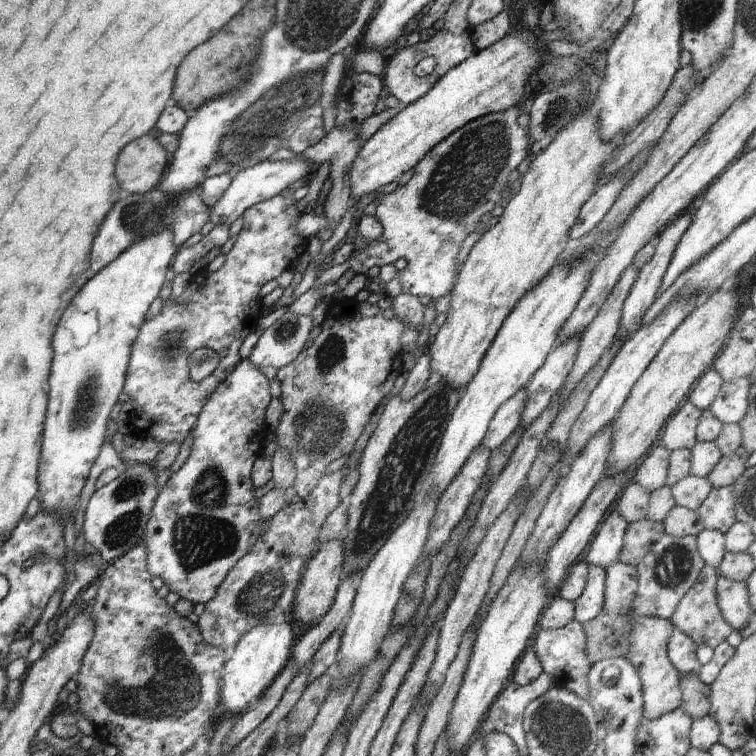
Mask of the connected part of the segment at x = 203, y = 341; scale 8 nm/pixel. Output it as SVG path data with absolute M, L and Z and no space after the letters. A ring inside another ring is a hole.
M292 188L286 189L274 198L259 202L251 206L243 214L243 226L237 235L236 242L226 255L226 261L217 272L209 273L205 270L193 275L192 282L177 298L169 298L163 302L160 314L152 320L145 321L140 327L138 338L132 344L130 364L126 372L126 380L119 402L132 402L134 407L126 421L133 429L136 438L150 436L161 445L177 441L181 443L190 434L197 423L197 416L202 412L204 404L208 402L210 394L235 369L243 356L239 354L243 340L256 331L257 320L264 309L261 302L260 289L267 282L278 278L286 268L297 260L298 256L307 251L308 239L296 234L294 226L300 220L301 213L294 199ZM198 348L212 348L220 356L220 363L215 371L199 382L190 379L188 369L188 356Z

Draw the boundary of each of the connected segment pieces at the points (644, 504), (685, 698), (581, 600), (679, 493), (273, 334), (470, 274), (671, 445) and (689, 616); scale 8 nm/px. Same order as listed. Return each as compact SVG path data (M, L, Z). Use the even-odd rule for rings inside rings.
M633 480L624 487L613 508L624 516L626 522L644 520L649 505L649 493Z
M679 674L682 700L680 708L692 720L702 718L710 710L710 685L702 684L697 674Z
M587 564L588 576L586 576L586 588L582 594L575 600L576 612L574 612L574 621L584 624L594 620L602 608L605 600L605 570L594 564Z
M690 474L671 486L671 491L676 505L697 511L710 494L712 487L706 477L697 477Z
M283 314L274 324L259 331L260 338L246 358L254 368L284 368L305 349L314 328L312 315Z
M595 109L580 114L572 122L566 124L550 144L537 154L526 173L520 177L512 198L504 209L495 226L482 235L470 250L464 266L457 274L450 297L450 306L439 321L439 331L430 344L430 370L440 374L441 380L450 384L454 390L464 389L474 378L480 361L490 348L494 337L506 317L516 306L516 302L550 272L556 264L556 258L566 248L569 230L578 218L583 204L594 194L595 185L603 177L602 164L608 156L618 150L618 144L606 142L600 136L600 124Z
M690 401L683 402L664 424L660 444L669 451L691 449L698 441L696 427L702 412Z
M705 565L698 575L698 580L682 597L669 620L680 632L685 632L694 644L708 645L710 648L716 648L722 644L733 631L732 626L726 622L721 613L718 600L716 600L716 580L719 575L717 568Z

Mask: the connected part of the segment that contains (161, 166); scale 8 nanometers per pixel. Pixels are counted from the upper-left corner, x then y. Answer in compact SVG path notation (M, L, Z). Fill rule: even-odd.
M152 136L130 142L116 160L116 178L129 194L146 194L163 179L170 156Z

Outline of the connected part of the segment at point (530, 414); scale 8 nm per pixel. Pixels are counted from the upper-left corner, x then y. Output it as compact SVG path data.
M572 336L570 340L564 340L556 345L526 385L526 400L520 421L524 429L548 408L550 400L563 387L576 360L580 337Z

